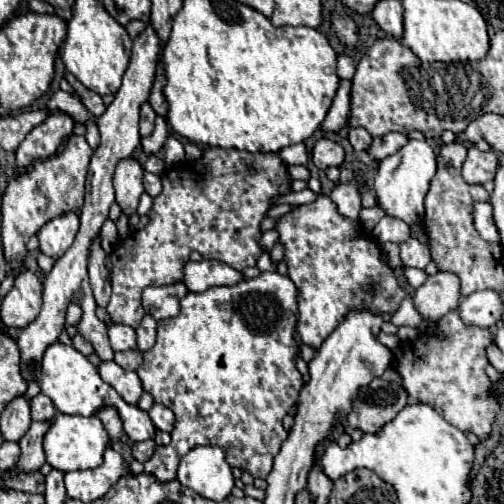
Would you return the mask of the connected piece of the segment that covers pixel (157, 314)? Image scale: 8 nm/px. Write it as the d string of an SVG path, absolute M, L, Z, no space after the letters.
M182 282L172 286L152 286L142 292L142 306L154 320L174 318L178 314L178 300L186 292L188 290Z

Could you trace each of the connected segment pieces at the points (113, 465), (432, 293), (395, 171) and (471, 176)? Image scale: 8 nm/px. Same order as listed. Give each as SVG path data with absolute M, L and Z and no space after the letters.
M108 446L104 452L104 462L96 470L78 470L64 474L68 498L94 502L108 494L108 490L118 482L122 472L122 456Z
M438 272L430 276L414 292L414 308L426 320L438 320L458 306L460 282L450 272Z
M408 140L404 148L396 154L380 160L378 174L374 180L374 190L378 196L378 204L386 210L386 214L404 220L406 224L418 224L424 218L424 198L430 188L430 180L436 174L436 154L426 140Z
M476 146L468 148L468 158L462 164L462 176L468 184L484 184L494 178L500 162L492 150L480 152Z

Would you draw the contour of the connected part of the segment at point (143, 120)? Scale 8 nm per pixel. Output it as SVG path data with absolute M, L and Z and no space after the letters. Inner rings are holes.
M146 102L142 106L142 110L140 110L140 136L150 136L152 134L152 130L154 130L154 118L156 118L156 112Z

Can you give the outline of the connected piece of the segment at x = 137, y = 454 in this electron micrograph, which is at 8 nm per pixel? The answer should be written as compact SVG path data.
M154 440L136 442L136 444L132 446L132 456L134 456L136 460L140 460L140 462L146 462L146 460L152 456L154 448L156 448L156 442L154 442Z

